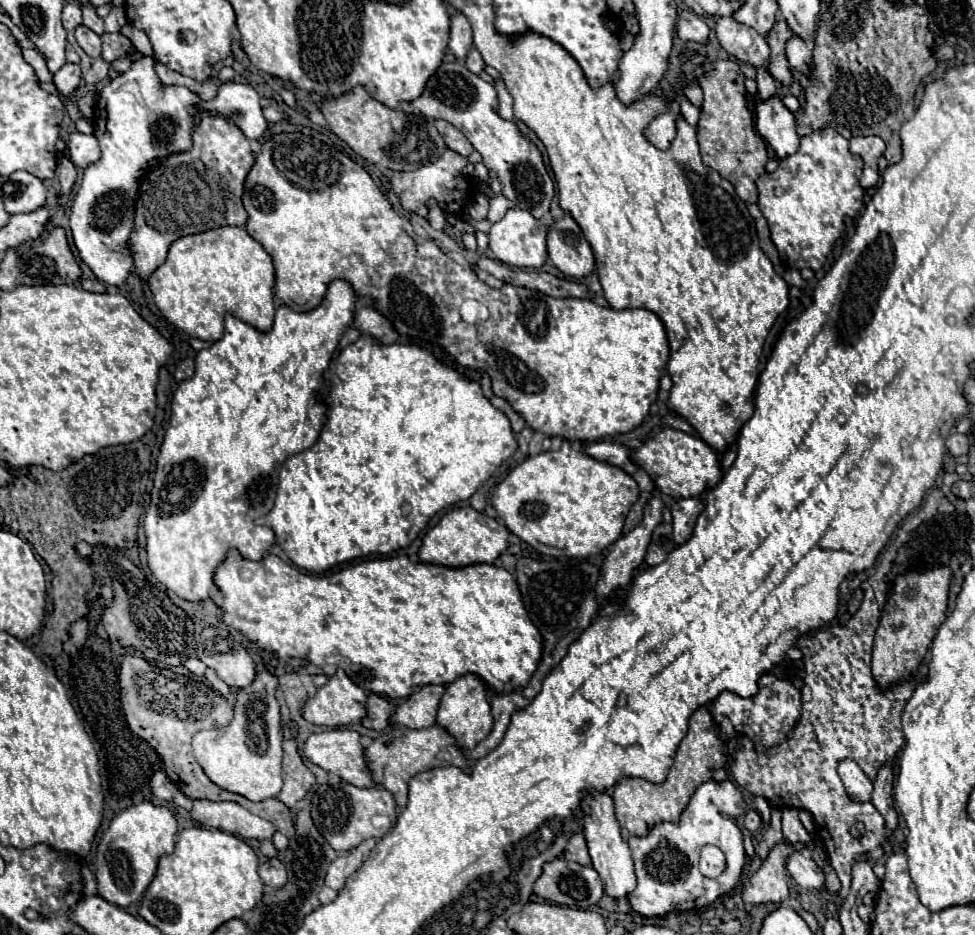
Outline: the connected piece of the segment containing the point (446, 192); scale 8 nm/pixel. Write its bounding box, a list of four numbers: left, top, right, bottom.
[388,150,470,216]

